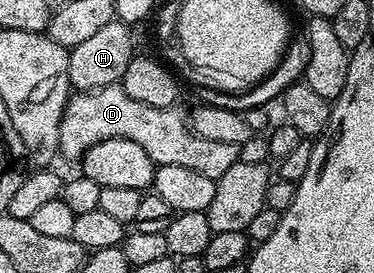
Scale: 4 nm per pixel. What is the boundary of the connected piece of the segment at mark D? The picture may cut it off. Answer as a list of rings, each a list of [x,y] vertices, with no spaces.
[[[122,86],[80,90],[72,95],[67,97],[64,104],[58,147],[59,155],[64,155],[68,160],[79,161],[88,153],[90,146],[103,140],[126,138],[130,142],[138,142],[138,146],[142,146],[142,150],[150,154],[153,164],[157,166],[187,166],[188,169],[198,170],[198,174],[206,174],[206,178],[216,181],[240,158],[237,145],[212,142],[197,136],[185,114],[183,116],[179,112],[179,107],[148,106],[146,102],[140,102],[126,94]]]

